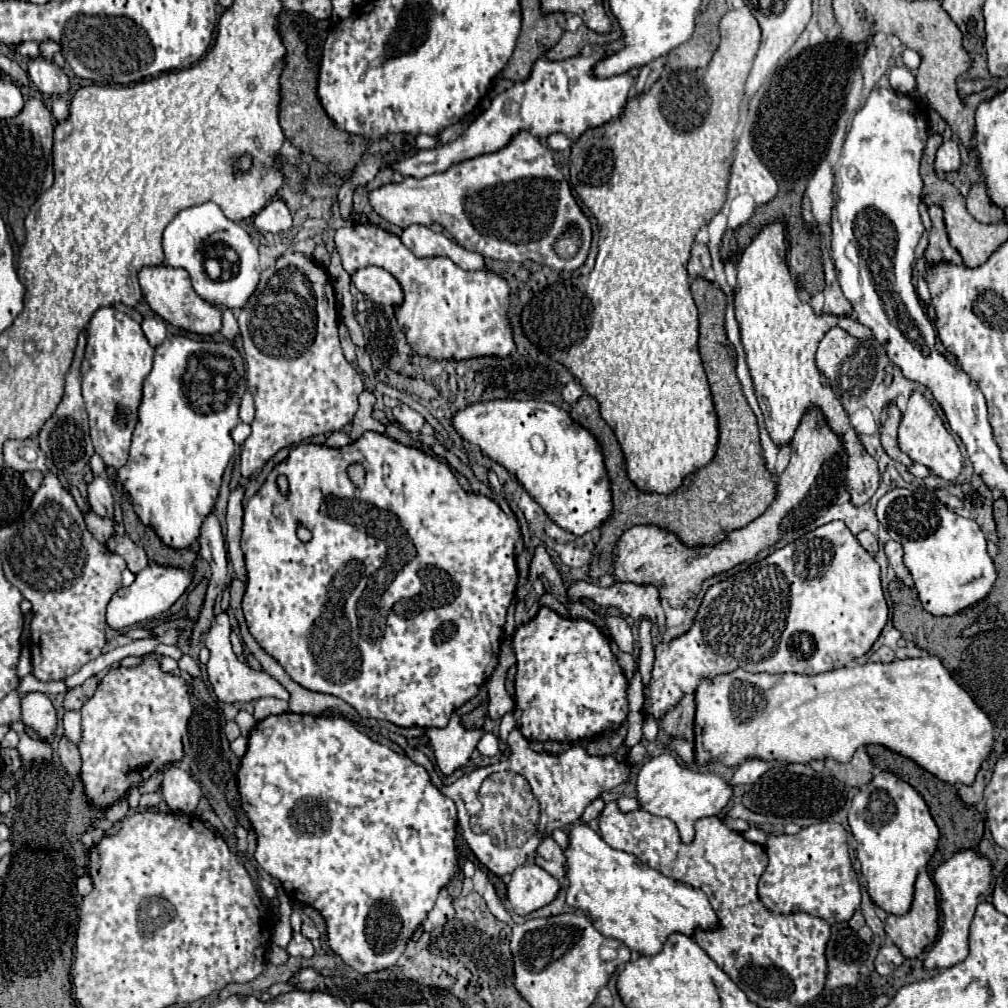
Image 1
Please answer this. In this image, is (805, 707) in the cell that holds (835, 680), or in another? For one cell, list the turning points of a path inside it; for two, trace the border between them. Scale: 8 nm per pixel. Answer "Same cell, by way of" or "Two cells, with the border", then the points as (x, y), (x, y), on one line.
Same cell, by way of (827, 702)

